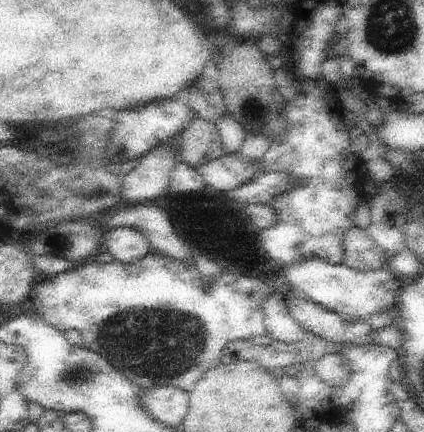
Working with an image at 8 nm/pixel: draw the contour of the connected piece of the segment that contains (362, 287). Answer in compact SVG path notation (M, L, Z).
M307 259L299 263L289 263L282 267L287 279L287 287L301 290L309 299L329 311L337 312L355 320L367 320L374 314L398 309L401 283L391 269L385 267L375 271L357 271L347 265L327 263L323 259Z

